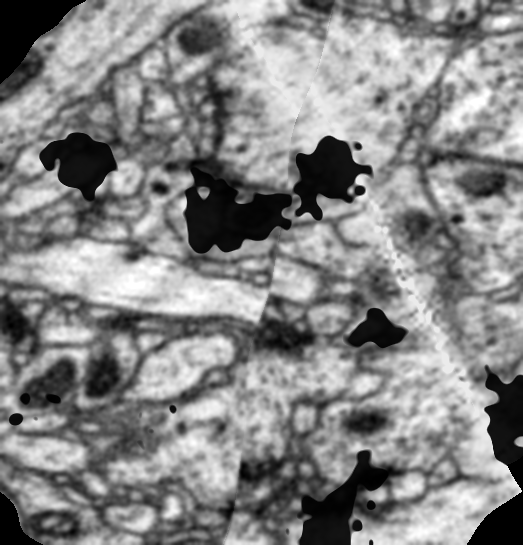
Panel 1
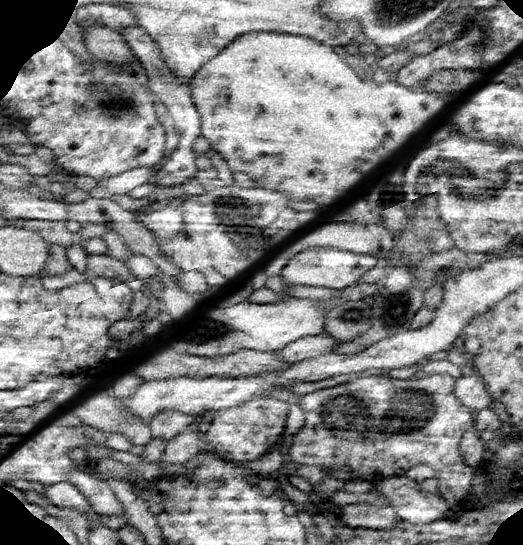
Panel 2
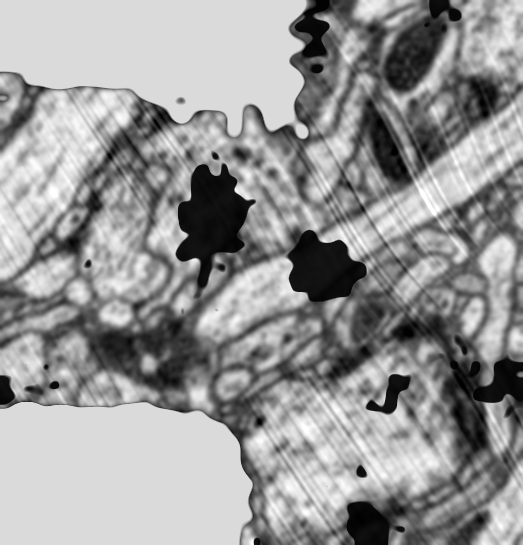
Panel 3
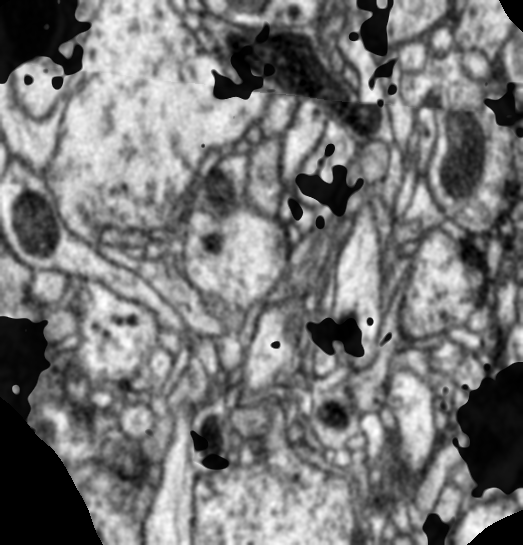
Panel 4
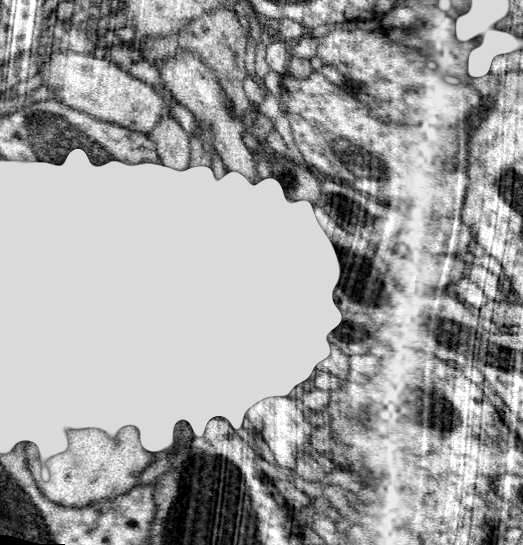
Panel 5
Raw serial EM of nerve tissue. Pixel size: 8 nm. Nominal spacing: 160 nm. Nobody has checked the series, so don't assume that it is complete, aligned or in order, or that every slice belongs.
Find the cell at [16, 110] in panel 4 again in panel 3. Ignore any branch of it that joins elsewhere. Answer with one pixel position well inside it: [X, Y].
[495, 262]

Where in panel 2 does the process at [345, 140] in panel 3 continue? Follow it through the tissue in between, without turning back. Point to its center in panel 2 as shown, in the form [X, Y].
[207, 331]

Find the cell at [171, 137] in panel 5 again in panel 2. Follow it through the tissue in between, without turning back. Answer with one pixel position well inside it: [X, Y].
[395, 217]

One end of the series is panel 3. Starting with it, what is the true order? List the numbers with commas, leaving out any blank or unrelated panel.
3, 1, 4, 2, 5

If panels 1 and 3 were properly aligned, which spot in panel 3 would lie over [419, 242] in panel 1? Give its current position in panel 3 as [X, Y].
[181, 395]

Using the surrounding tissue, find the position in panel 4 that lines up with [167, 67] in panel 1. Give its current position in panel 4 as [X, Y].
[67, 268]

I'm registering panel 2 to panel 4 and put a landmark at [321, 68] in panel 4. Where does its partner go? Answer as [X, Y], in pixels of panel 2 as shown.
[429, 271]

